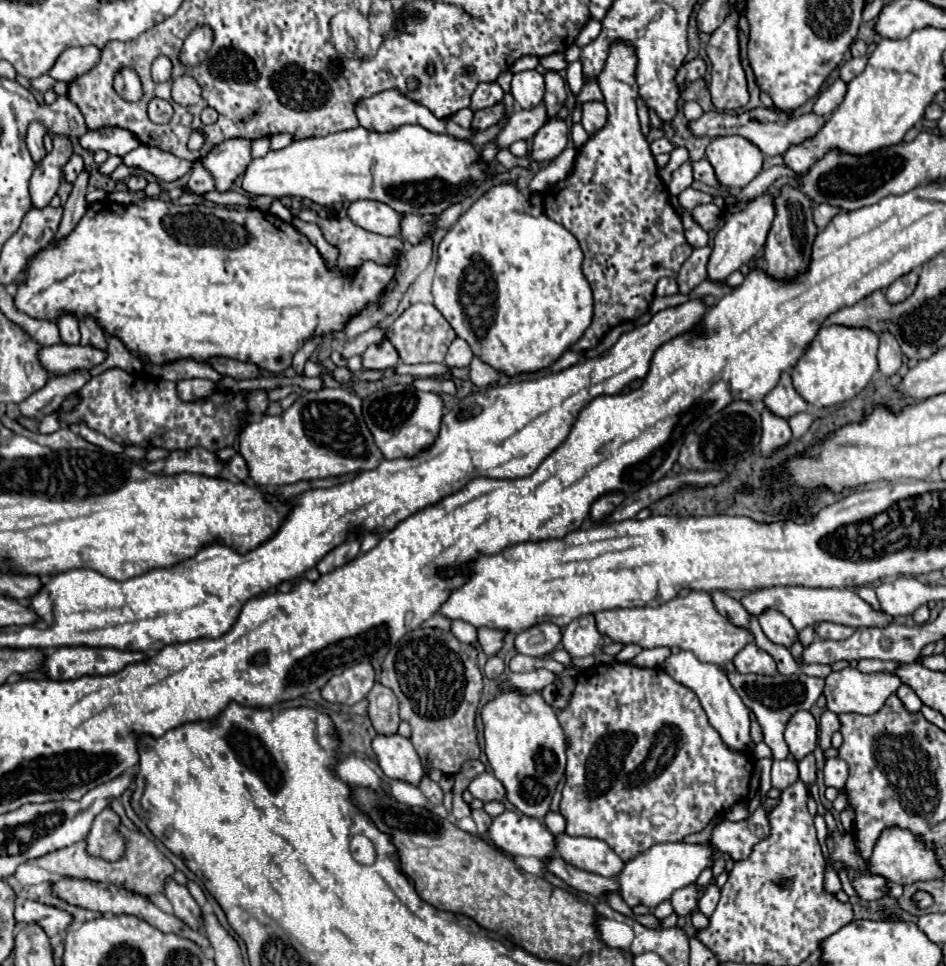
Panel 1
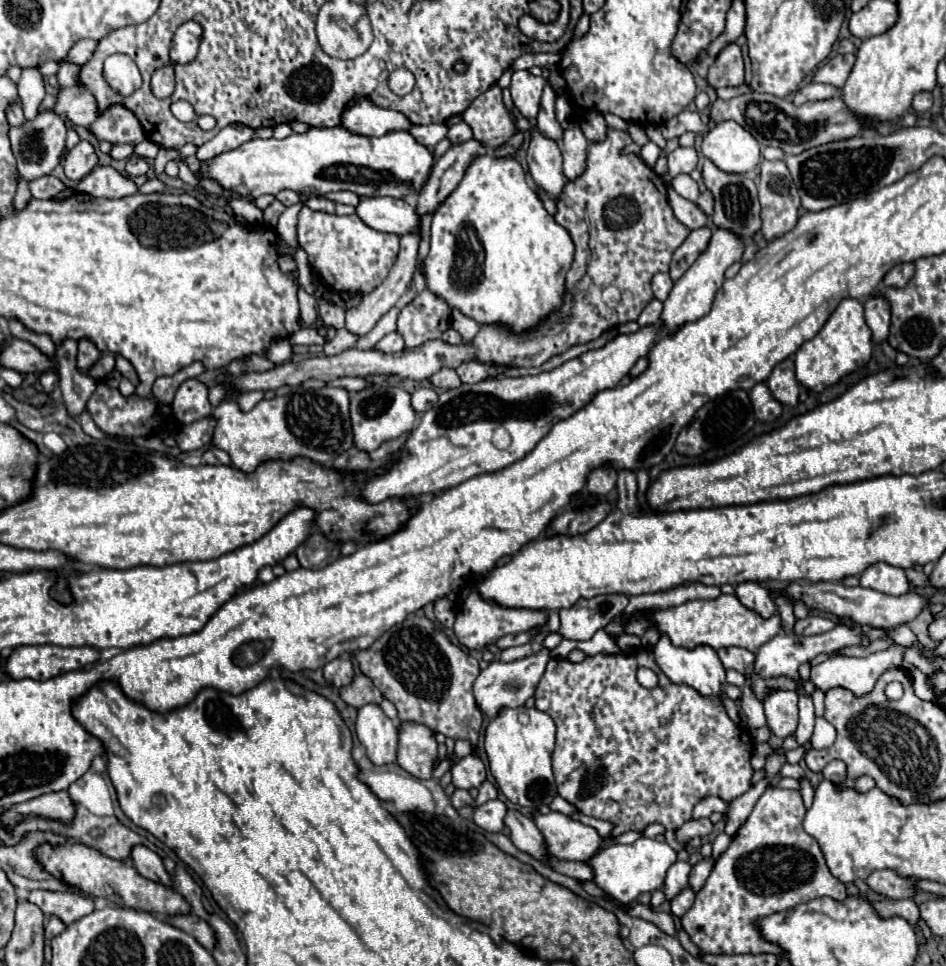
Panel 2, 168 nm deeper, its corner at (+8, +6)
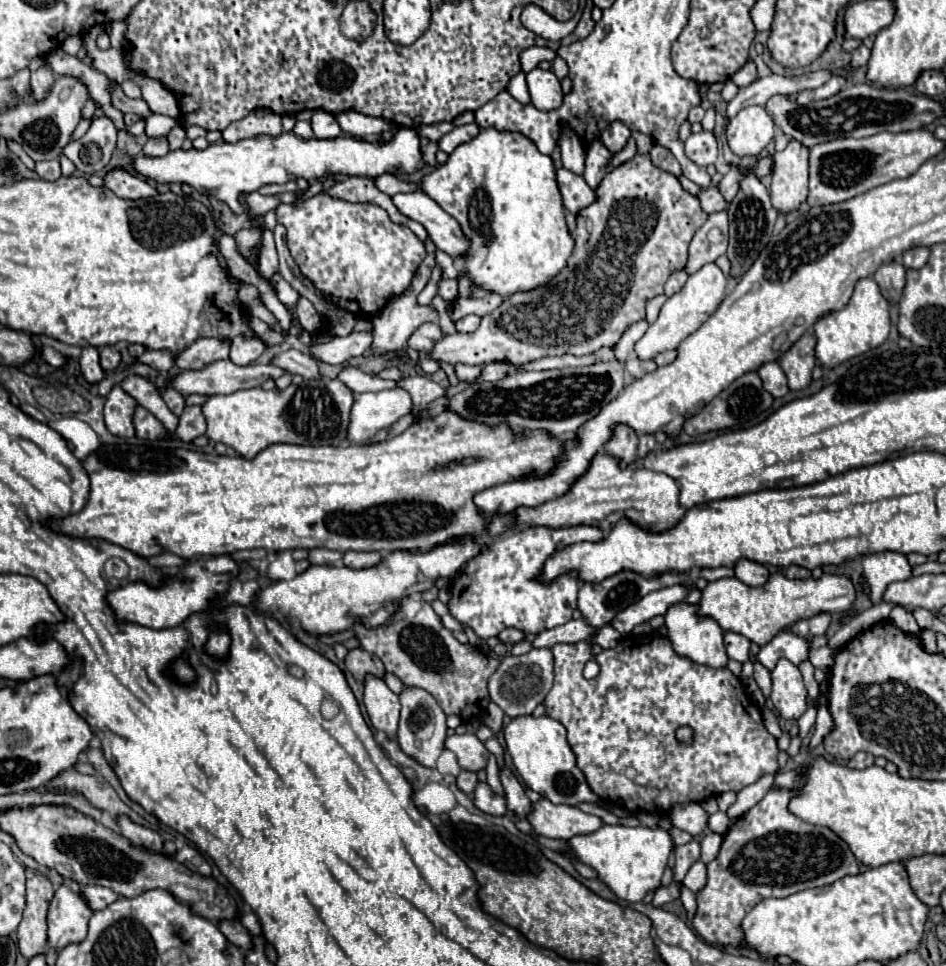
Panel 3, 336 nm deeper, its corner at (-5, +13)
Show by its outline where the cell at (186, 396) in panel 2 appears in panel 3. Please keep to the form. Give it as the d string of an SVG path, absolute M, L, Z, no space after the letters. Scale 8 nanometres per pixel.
M185 406L185 412L179 418L175 436L183 442L191 442L203 434L205 434L205 416L201 406Z

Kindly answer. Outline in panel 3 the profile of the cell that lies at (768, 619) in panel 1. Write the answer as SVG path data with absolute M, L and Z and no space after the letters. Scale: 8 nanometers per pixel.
M739 560L735 564L735 576L747 586L763 586L769 580L769 570L763 564L751 560Z

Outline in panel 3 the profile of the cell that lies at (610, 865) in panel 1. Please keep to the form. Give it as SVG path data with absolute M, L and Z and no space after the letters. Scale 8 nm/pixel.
M547 798L533 804L533 814L529 814L527 820L537 834L559 840L593 834L603 826L603 820L599 816L585 814L575 806L553 804Z

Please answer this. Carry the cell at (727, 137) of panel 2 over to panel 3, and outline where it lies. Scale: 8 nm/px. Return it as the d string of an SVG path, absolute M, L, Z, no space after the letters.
M749 106L729 122L725 136L733 154L757 158L773 140L775 126L763 106Z

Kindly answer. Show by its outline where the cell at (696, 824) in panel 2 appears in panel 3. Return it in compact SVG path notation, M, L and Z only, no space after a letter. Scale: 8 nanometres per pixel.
M685 804L685 806L675 806L669 814L665 814L675 828L689 832L691 836L699 836L705 832L709 814L701 808L701 804Z

